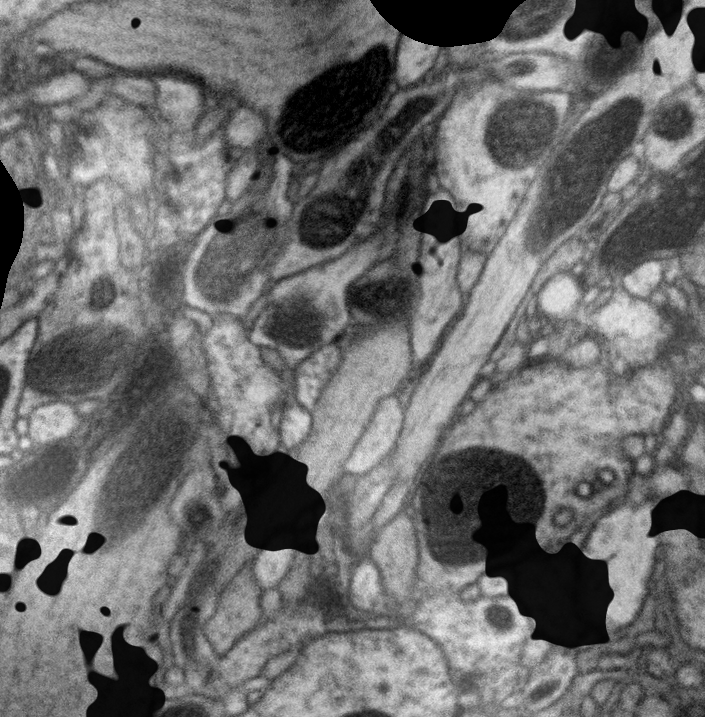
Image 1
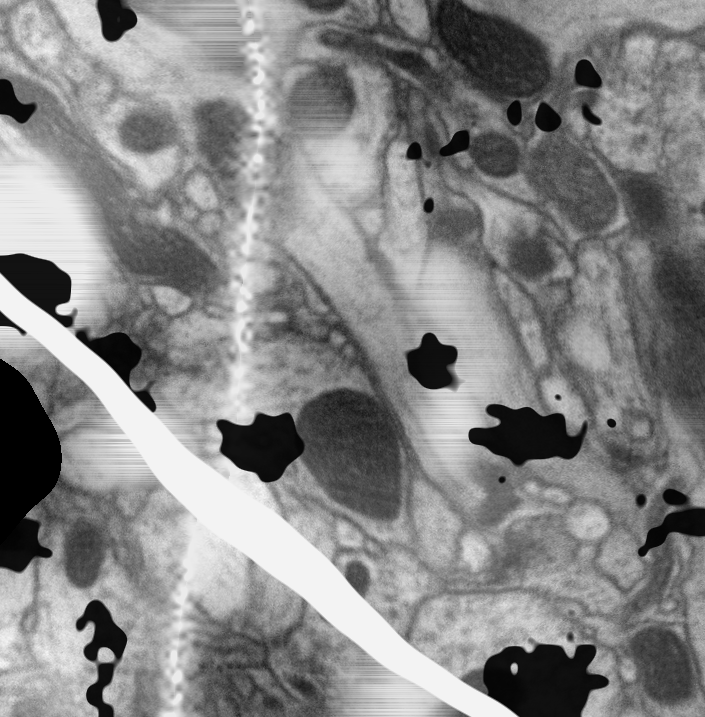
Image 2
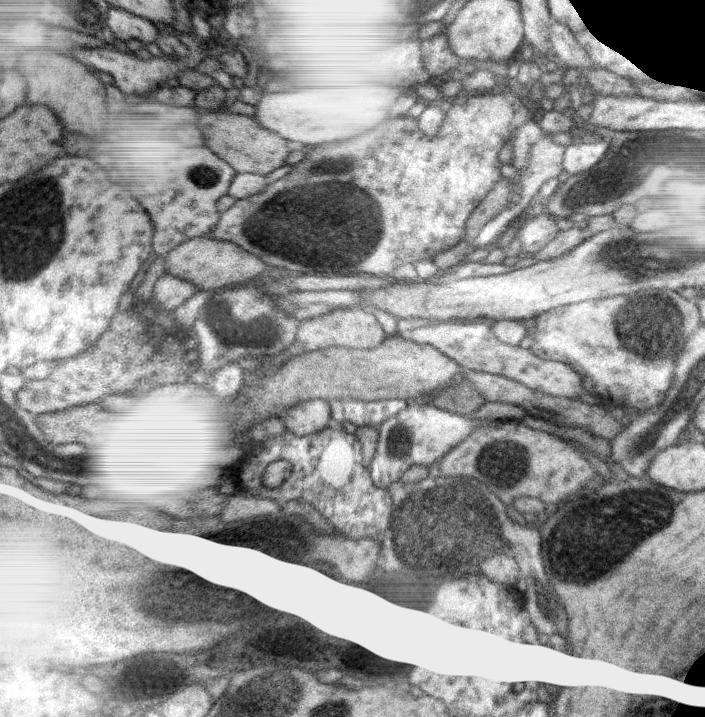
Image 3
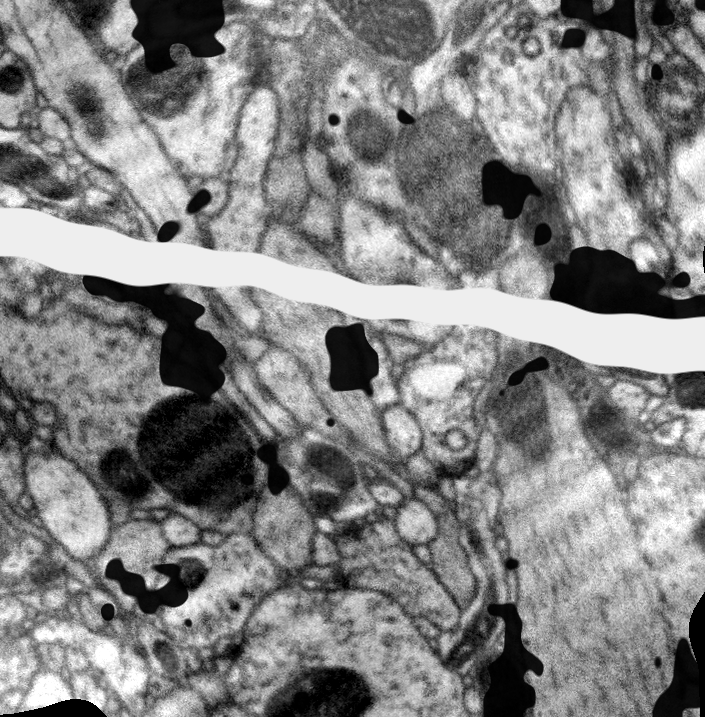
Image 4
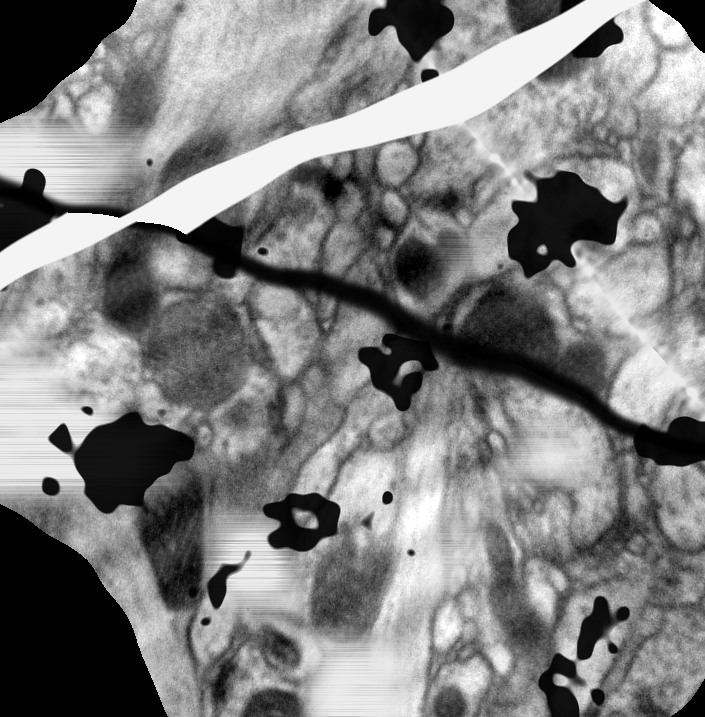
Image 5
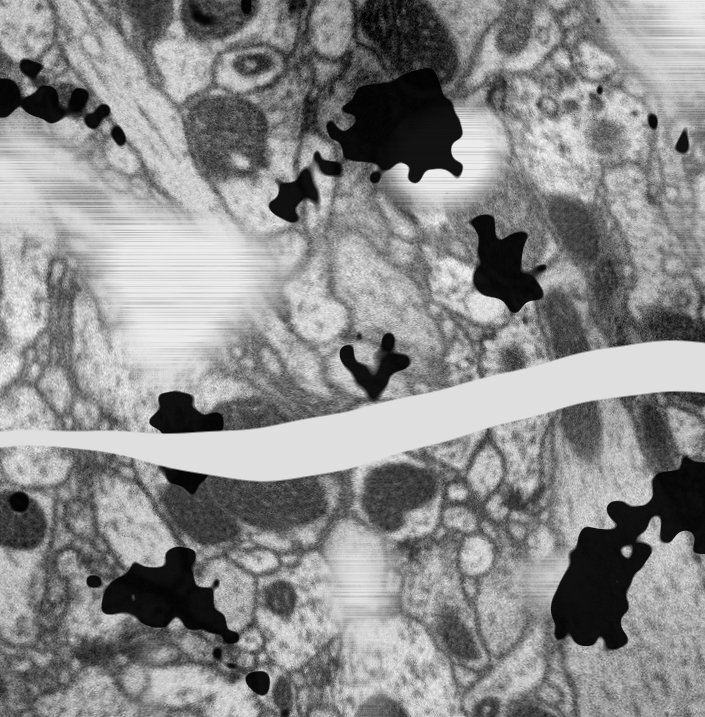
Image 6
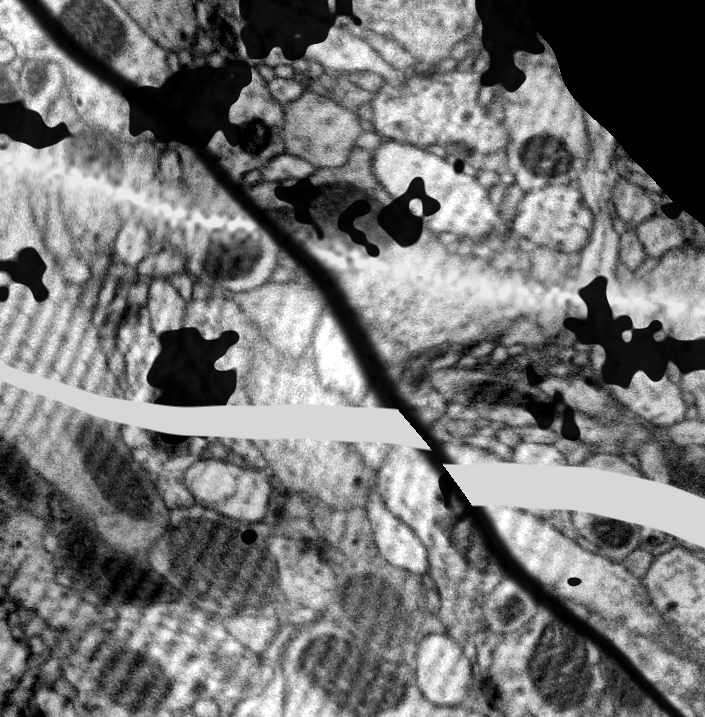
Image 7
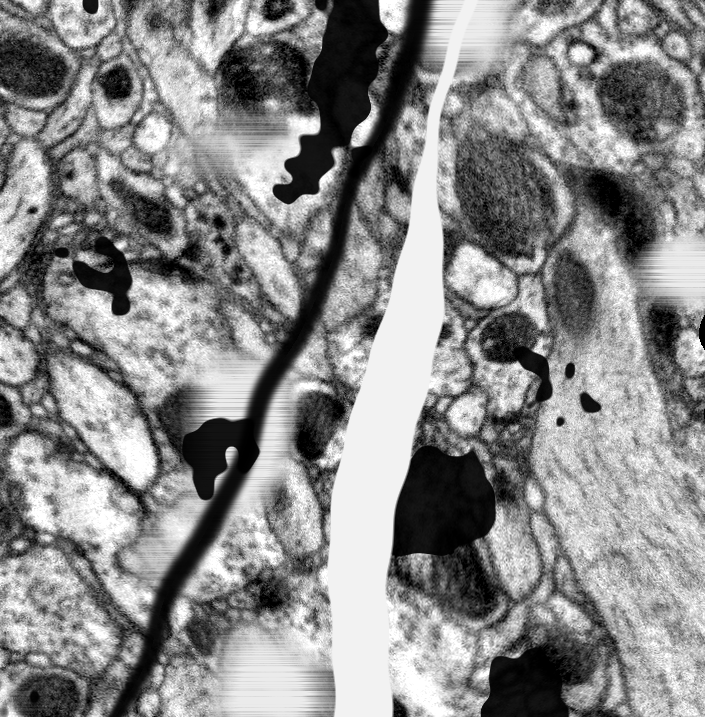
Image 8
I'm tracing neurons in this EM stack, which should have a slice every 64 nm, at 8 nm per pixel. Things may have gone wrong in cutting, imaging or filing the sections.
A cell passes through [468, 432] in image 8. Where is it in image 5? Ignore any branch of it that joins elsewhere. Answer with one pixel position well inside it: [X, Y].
[343, 248]

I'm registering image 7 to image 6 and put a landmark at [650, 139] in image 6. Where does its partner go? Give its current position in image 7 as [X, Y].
[84, 693]

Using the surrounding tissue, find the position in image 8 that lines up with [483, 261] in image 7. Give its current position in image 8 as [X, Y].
[79, 339]

